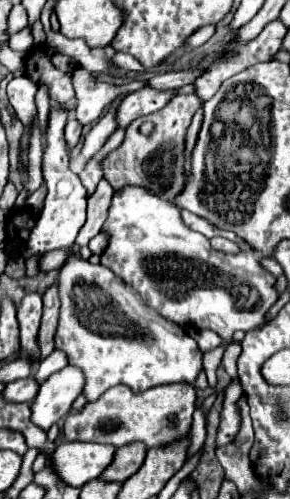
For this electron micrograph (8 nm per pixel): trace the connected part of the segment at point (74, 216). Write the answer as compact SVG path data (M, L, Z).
M53 106L49 112L49 124L45 130L45 148L43 148L43 180L49 190L45 198L45 206L39 214L39 220L35 222L29 240L21 248L23 258L31 256L43 256L51 250L67 248L75 242L81 226L85 224L85 208L87 208L87 190L81 186L77 174L69 170L69 148L63 138L63 130L69 118L69 110L63 106Z

